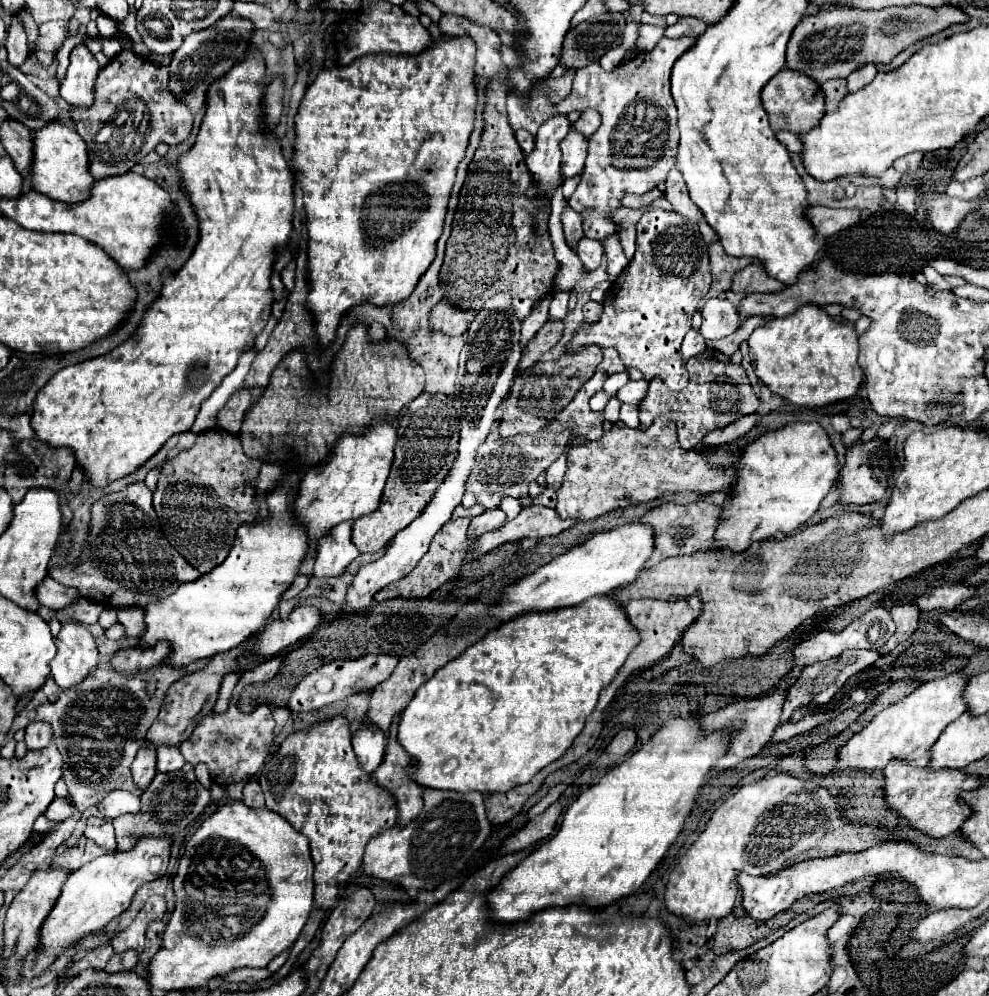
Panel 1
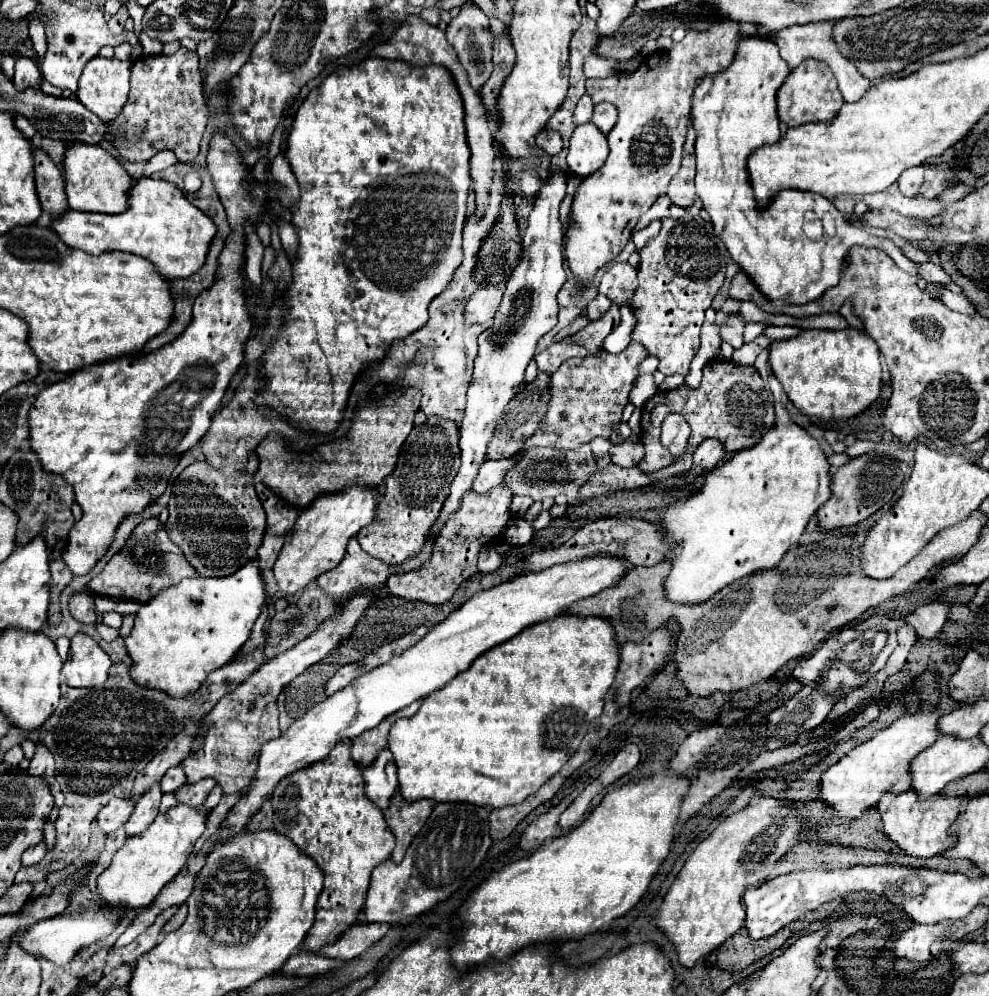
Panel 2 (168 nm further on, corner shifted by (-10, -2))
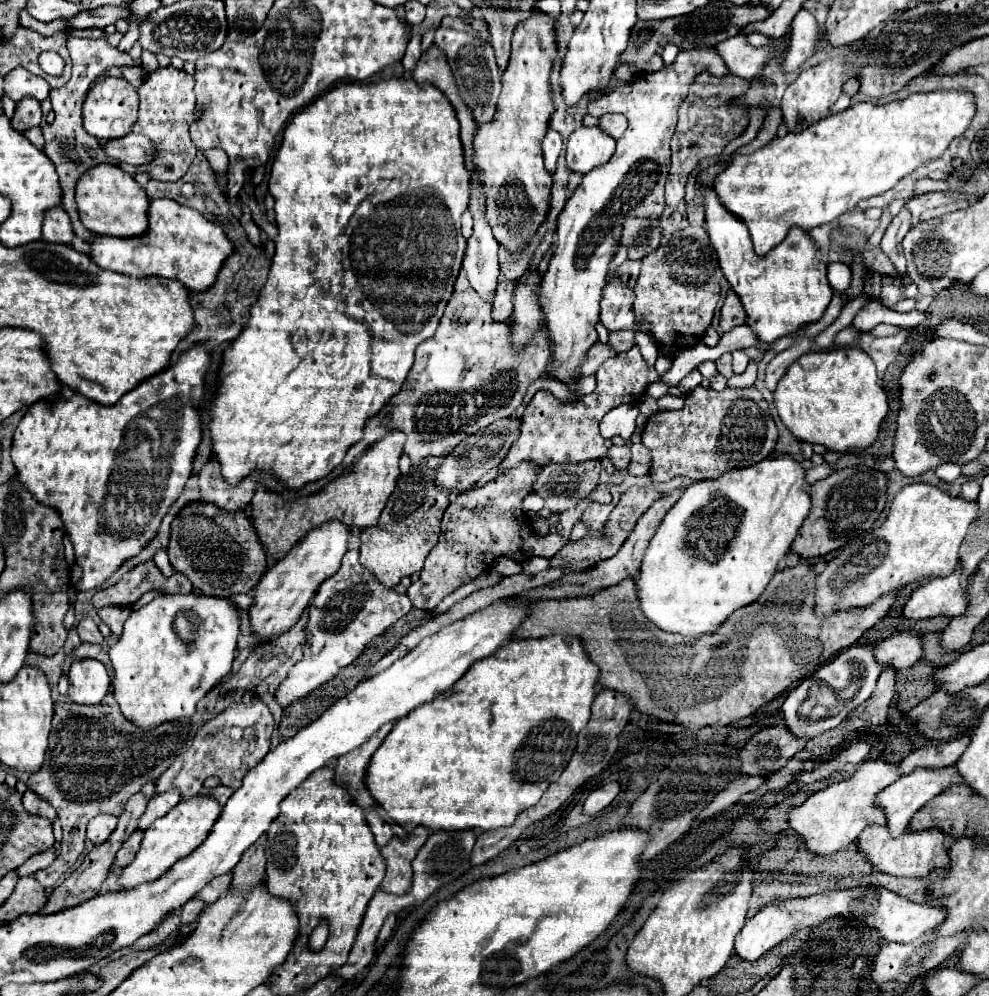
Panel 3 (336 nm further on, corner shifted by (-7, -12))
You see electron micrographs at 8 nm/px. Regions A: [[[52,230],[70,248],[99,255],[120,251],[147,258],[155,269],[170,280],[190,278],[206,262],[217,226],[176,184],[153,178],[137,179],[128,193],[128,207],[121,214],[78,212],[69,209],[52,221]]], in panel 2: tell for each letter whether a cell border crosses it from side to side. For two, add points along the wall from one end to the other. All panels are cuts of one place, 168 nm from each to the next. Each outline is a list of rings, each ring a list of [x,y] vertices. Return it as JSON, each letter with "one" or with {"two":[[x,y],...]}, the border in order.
{"A":"one"}

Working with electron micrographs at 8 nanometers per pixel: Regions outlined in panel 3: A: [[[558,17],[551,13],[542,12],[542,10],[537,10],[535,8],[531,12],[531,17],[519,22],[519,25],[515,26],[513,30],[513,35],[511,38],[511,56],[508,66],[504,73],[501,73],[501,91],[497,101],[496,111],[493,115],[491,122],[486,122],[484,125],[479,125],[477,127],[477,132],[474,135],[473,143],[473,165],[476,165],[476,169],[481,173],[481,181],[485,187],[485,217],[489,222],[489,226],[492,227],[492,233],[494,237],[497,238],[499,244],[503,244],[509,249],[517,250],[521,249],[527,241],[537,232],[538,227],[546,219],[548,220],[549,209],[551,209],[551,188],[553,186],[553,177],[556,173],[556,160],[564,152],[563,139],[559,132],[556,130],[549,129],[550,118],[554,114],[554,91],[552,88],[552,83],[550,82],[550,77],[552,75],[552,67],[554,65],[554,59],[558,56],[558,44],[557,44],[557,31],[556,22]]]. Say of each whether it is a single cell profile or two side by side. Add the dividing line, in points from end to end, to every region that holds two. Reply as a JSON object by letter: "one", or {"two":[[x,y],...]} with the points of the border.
{"A":{"two":[[548,128],[540,147],[545,170],[552,177]]}}

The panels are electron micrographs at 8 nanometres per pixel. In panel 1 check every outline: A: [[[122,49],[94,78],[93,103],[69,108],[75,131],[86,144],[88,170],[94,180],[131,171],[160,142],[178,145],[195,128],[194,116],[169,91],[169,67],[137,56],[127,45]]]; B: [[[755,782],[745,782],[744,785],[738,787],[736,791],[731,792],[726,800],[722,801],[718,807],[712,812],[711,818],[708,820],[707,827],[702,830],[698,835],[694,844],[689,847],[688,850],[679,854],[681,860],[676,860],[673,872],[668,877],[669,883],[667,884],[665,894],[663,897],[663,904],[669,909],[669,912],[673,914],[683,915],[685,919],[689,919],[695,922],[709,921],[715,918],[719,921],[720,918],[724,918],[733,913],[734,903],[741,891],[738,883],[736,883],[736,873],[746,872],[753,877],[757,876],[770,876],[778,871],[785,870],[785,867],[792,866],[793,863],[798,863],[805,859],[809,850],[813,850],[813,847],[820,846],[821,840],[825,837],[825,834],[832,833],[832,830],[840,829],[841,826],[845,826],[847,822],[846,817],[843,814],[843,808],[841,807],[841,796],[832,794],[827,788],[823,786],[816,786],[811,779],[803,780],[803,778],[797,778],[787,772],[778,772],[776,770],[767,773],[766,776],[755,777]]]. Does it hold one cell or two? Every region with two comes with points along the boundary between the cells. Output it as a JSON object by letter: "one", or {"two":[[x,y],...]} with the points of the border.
{"A":"one","B":"one"}

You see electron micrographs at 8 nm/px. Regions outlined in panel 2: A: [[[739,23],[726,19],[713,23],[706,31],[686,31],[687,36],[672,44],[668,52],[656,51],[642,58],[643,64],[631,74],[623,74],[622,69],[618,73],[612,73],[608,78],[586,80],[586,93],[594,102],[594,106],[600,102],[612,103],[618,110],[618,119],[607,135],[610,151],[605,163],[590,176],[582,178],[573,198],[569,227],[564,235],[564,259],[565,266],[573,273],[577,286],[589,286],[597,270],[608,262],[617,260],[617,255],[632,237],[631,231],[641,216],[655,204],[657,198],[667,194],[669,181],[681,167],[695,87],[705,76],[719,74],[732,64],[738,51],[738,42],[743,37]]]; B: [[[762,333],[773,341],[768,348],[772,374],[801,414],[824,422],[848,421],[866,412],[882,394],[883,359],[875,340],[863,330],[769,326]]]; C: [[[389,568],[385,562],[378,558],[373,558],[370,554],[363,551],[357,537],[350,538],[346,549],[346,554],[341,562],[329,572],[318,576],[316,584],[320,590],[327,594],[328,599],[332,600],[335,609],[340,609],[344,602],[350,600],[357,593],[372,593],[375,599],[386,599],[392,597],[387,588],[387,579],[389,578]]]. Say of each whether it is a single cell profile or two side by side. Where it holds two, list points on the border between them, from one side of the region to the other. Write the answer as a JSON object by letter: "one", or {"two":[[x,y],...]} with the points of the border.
{"A":"one","B":{"two":[[802,329],[794,337],[773,341]]},"C":"one"}

